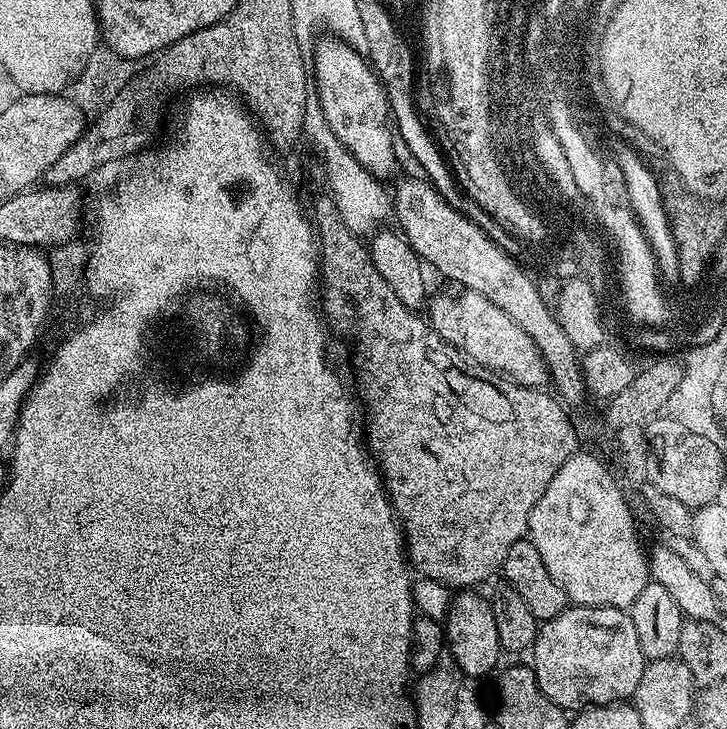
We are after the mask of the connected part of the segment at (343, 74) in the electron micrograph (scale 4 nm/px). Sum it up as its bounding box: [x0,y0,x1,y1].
[310,38,396,178]

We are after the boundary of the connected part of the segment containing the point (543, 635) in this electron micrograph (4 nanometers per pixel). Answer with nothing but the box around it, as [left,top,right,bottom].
[531,608,646,710]

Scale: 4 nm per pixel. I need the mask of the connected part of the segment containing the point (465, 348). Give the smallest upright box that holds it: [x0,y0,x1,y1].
[428,289,549,387]

